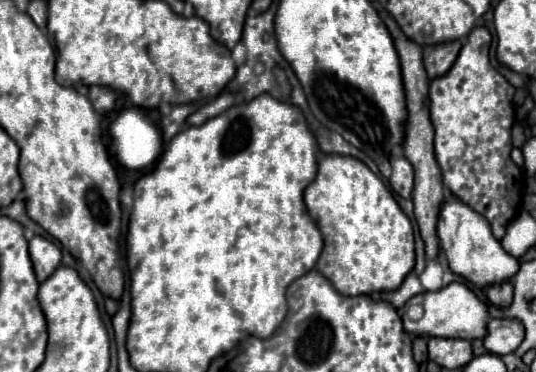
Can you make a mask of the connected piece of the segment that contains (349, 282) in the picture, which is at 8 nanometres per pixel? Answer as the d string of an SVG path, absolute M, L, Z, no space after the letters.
M320 153L316 179L304 191L304 203L308 215L316 221L318 229L324 235L324 249L316 263L316 269L322 269L342 295L362 295L374 291L392 291L402 283L402 279L414 267L414 233L412 223L386 189L386 185L356 157Z

